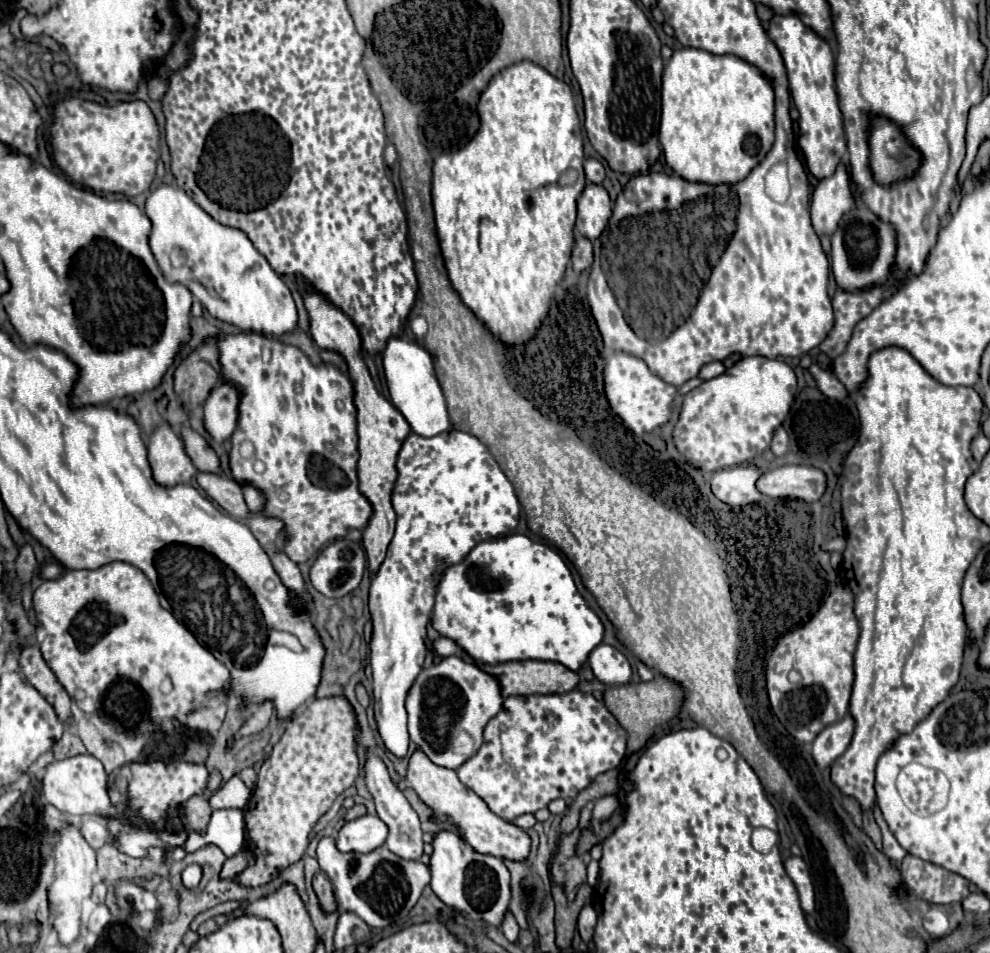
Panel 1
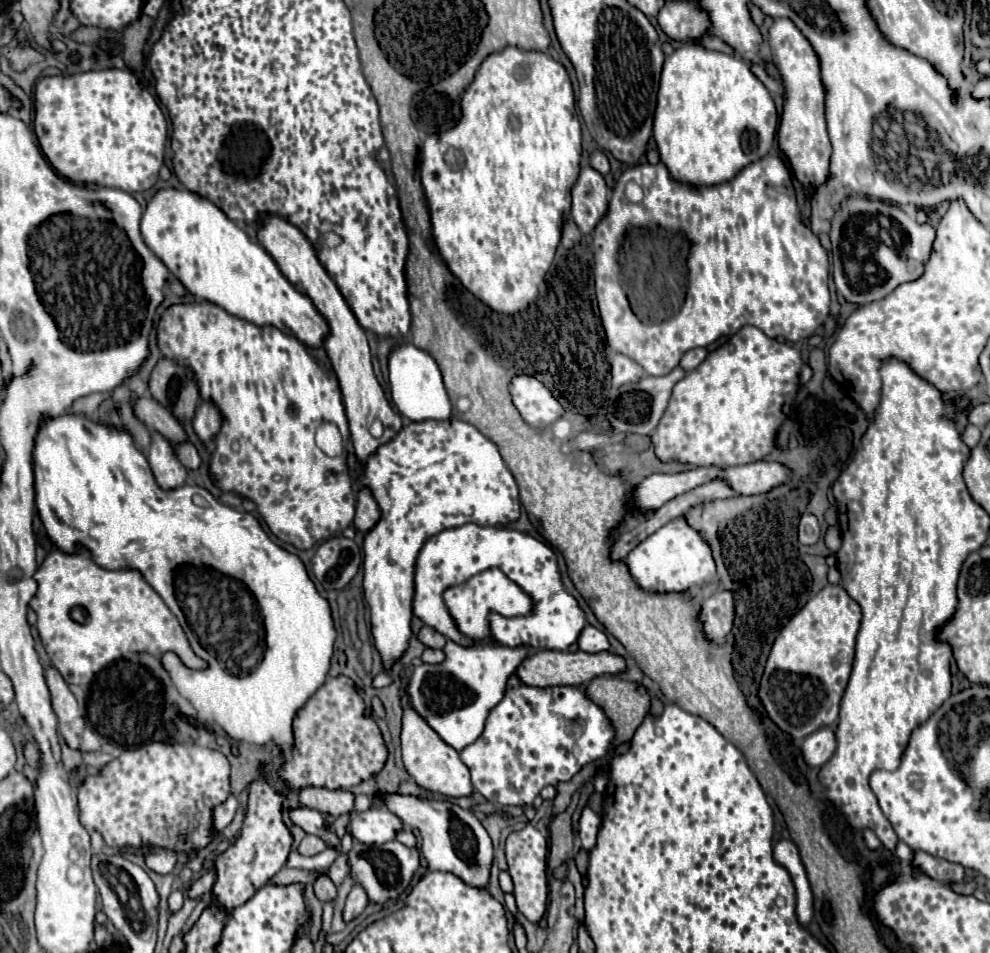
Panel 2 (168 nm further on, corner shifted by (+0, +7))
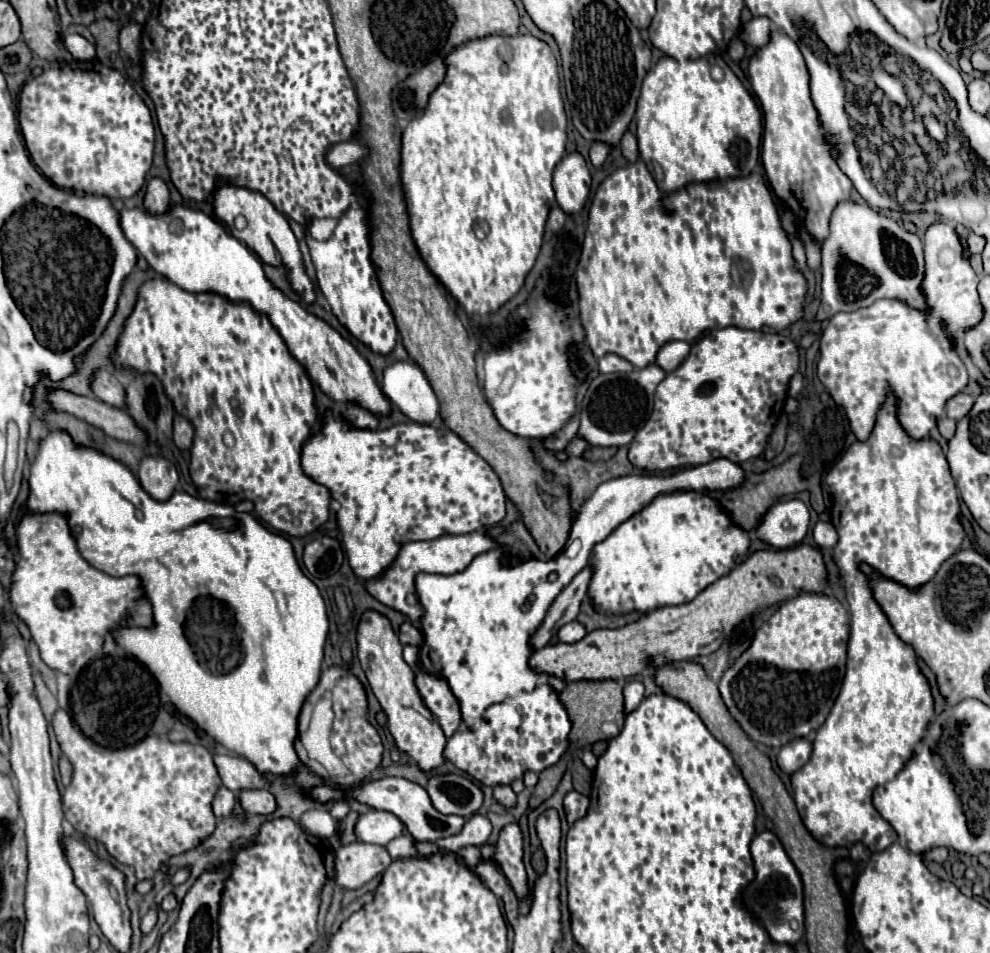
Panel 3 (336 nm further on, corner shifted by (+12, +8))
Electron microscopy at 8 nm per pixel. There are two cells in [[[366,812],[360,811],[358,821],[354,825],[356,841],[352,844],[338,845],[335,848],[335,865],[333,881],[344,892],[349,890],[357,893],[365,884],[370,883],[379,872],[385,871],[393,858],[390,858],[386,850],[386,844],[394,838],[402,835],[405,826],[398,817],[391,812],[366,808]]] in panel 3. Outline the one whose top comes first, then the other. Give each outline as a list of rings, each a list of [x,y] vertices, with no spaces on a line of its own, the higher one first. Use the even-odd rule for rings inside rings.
[[[366,808],[360,811],[358,821],[354,825],[356,841],[365,844],[385,846],[394,838],[402,835],[405,826],[391,812]]]
[[[360,841],[338,845],[335,848],[334,884],[344,892],[357,890],[358,893],[392,861],[385,846]]]

